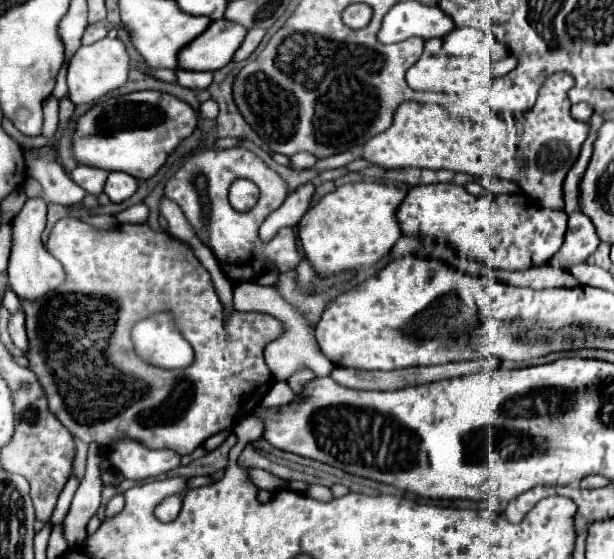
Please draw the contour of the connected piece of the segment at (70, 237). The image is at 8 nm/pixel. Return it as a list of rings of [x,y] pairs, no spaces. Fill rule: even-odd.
[[[65,217],[53,227],[45,247],[63,265],[67,277],[59,285],[59,295],[39,301],[21,301],[27,315],[27,359],[29,369],[45,389],[51,411],[73,437],[79,437],[85,443],[107,445],[107,441],[127,435],[151,449],[171,449],[179,455],[189,455],[205,443],[205,439],[229,427],[241,415],[251,414],[259,406],[273,384],[263,349],[271,339],[277,339],[283,327],[271,315],[239,311],[233,311],[231,319],[225,323],[223,305],[215,293],[209,271],[195,259],[191,247],[179,243],[171,235],[153,231],[147,223],[119,225],[99,233],[85,221],[73,217]],[[147,311],[171,313],[179,333],[195,351],[195,363],[191,367],[177,371],[147,367],[147,363],[135,355],[129,333],[137,321],[147,317]]]

